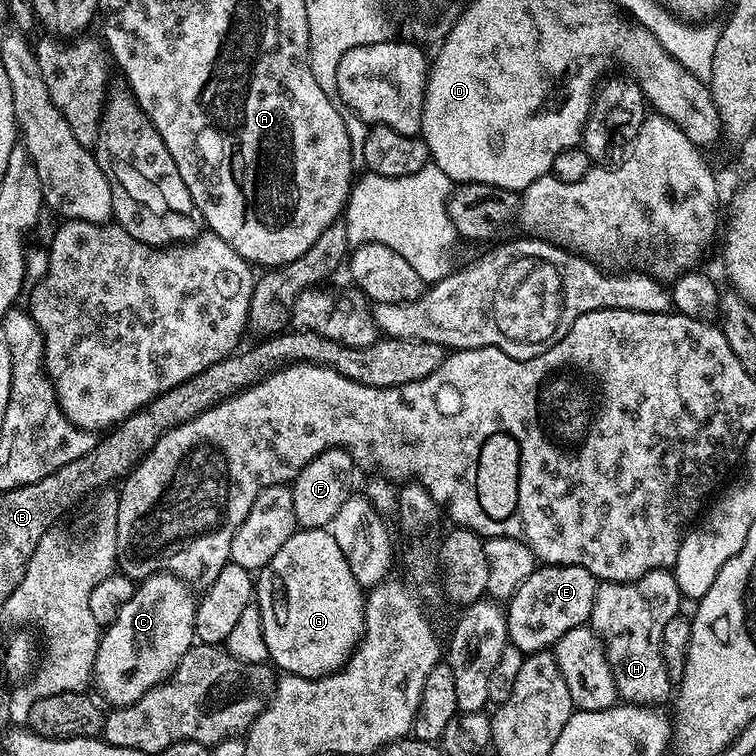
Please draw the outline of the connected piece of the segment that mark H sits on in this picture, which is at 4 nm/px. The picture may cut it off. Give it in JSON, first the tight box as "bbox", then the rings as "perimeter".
{"bbox":[590,570,680,706],"perimeter":[[[668,570],[648,572],[642,578],[628,580],[625,584],[604,582],[597,587],[590,627],[604,643],[604,653],[614,674],[616,694],[623,703],[660,706],[667,696],[669,699],[673,695],[674,682],[666,674],[666,662],[662,658],[662,630],[666,630],[666,622],[677,615],[680,598],[678,582]]]}

